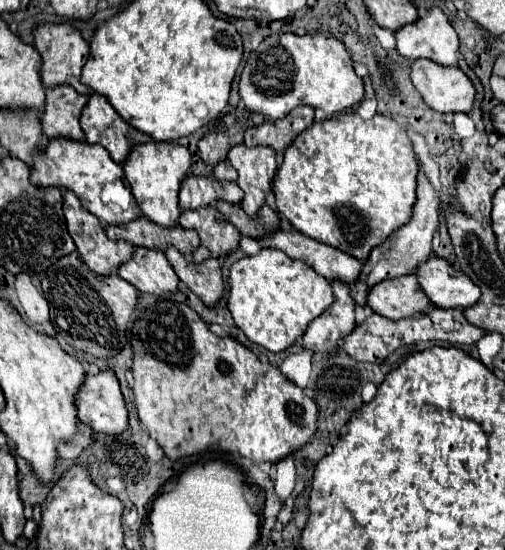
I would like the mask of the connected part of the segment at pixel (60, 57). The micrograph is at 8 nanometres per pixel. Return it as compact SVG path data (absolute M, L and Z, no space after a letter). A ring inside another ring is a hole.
M66 22L64 24L40 24L34 30L34 46L42 56L42 84L46 88L68 84L80 94L92 94L92 90L80 82L80 72L88 60L90 46L78 30L74 30Z

